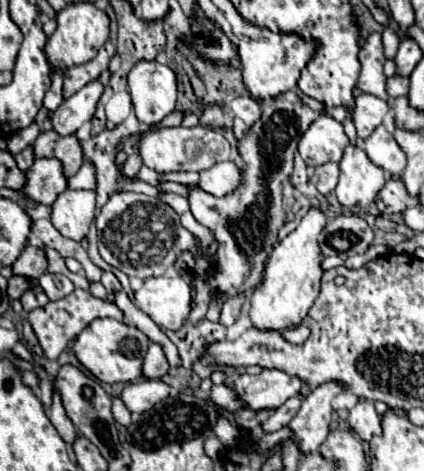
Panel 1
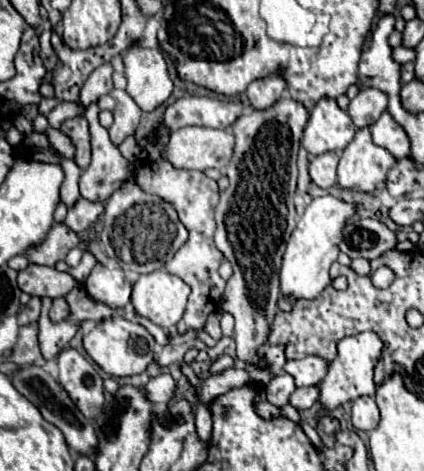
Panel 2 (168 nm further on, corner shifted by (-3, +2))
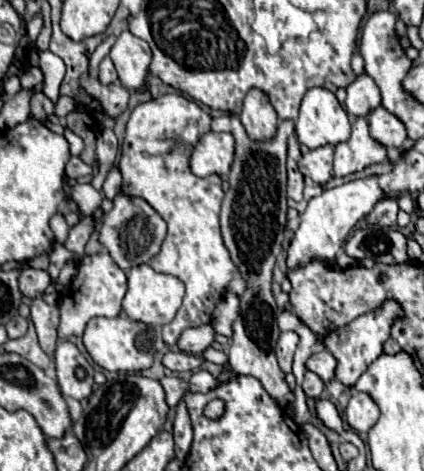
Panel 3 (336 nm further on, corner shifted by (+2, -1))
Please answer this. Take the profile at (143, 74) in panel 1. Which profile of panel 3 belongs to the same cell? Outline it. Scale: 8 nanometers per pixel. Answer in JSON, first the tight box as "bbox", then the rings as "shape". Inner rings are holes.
{"bbox":[110,30,152,92],"shape":[[[124,30],[110,50],[110,58],[118,70],[118,80],[128,92],[146,92],[152,50],[150,46]]]}

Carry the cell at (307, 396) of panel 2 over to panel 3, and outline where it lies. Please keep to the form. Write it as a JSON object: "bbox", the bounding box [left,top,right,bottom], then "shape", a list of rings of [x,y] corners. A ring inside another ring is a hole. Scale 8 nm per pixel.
{"bbox":[302,372,324,398],"shape":[[[306,372],[306,376],[304,376],[304,382],[302,382],[302,390],[304,390],[304,394],[306,394],[306,398],[320,398],[320,394],[322,394],[322,390],[324,390],[324,382],[316,376],[316,374],[310,374],[310,372]]]}

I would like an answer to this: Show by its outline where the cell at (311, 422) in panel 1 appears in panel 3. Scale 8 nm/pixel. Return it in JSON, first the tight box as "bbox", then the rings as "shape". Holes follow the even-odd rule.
{"bbox":[324,300,402,388],"shape":[[[388,300],[378,310],[364,314],[364,316],[358,316],[354,322],[346,324],[344,328],[330,332],[324,338],[326,350],[338,360],[338,366],[336,366],[336,372],[334,372],[336,382],[344,384],[346,388],[352,388],[356,384],[356,380],[366,372],[366,368],[382,354],[382,344],[388,340],[390,326],[398,316],[402,316],[400,306],[394,300]]]}

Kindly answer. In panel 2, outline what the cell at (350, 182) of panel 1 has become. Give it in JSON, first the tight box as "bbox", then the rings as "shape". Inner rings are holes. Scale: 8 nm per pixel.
{"bbox":[337,127,397,191],"shape":[[[367,127],[357,129],[353,141],[345,147],[337,181],[343,189],[373,191],[385,181],[385,173],[397,163],[397,159],[383,147],[371,141],[371,131]]]}

